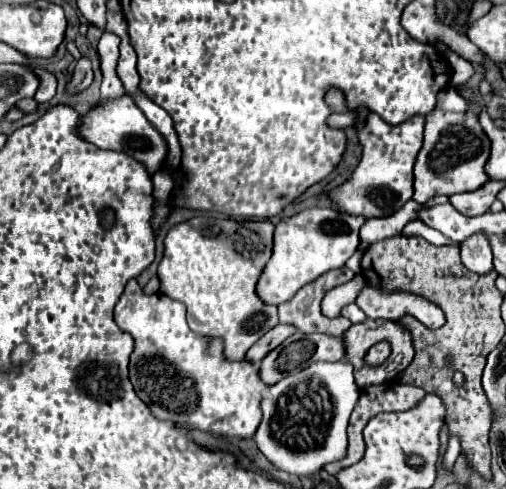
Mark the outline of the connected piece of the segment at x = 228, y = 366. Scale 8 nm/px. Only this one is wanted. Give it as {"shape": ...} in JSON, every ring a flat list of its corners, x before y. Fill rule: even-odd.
{"shape":[[129,280,125,292,121,294,115,306,115,322,121,330,129,332,135,338,135,350,129,362,129,378,135,388,135,394,149,406,149,410,159,420,171,420,183,428,197,428,225,442,253,438,263,412,259,408,261,392,267,388,259,374,257,366,251,362,229,362,223,358,223,348,219,340,205,338,195,334,185,320,185,306,163,294,145,296,137,280]]}

